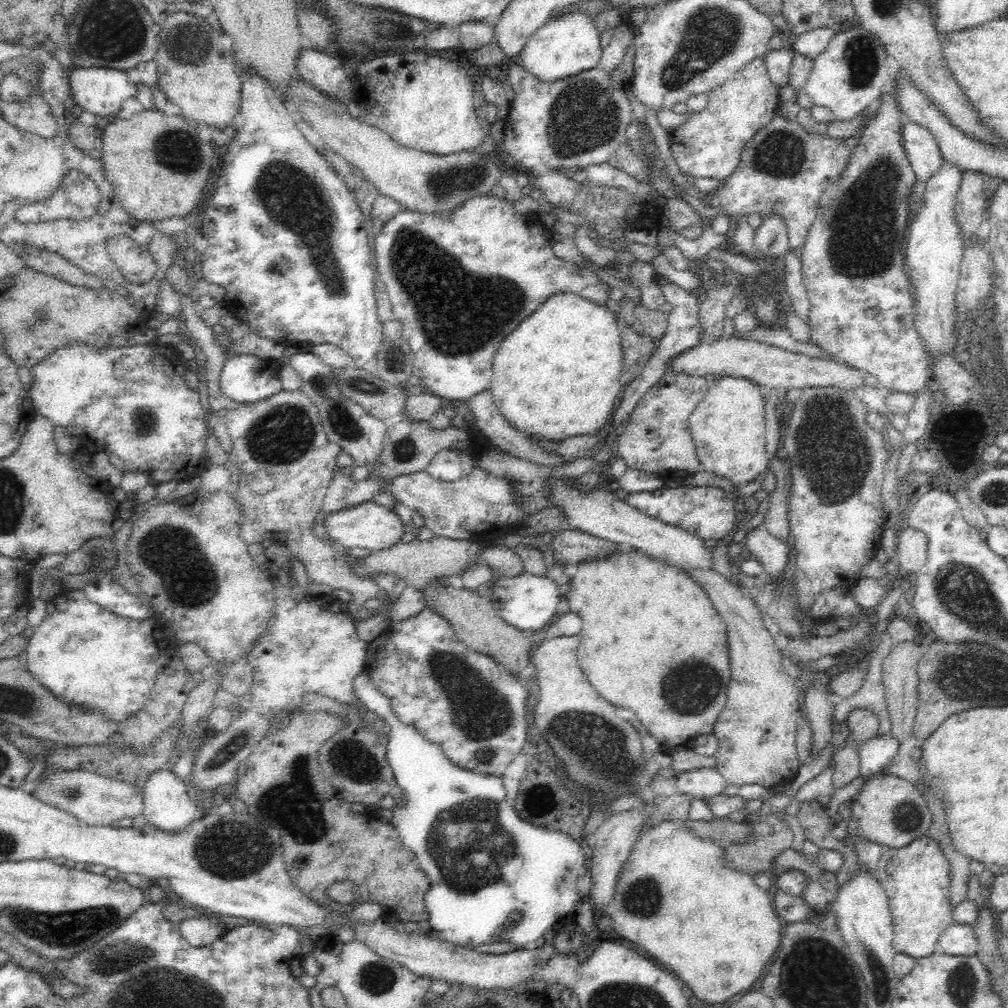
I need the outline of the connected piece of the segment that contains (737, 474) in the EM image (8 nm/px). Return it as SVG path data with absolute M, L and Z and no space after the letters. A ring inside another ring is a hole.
M717 377L710 385L706 398L700 401L697 408L689 416L689 427L693 436L698 460L701 462L700 470L725 476L734 485L746 484L754 481L768 466L769 454L765 445L765 400L760 394L760 386L742 377Z

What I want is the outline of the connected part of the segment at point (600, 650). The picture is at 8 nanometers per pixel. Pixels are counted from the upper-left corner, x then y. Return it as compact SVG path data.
M633 547L577 563L577 572L568 583L570 590L566 592L566 597L568 597L569 610L582 619L582 628L578 634L580 646L577 650L577 661L588 682L594 686L594 690L604 700L634 710L638 720L646 726L648 734L660 743L663 750L672 752L688 746L698 736L711 734L718 715L726 704L730 664L728 664L727 624L714 608L707 592L686 571L664 564Z

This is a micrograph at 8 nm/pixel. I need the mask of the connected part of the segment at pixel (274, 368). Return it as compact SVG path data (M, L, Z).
M254 355L228 357L222 367L219 390L228 399L246 404L272 397L274 394L283 391L282 382L278 377L283 362L284 360L261 359Z

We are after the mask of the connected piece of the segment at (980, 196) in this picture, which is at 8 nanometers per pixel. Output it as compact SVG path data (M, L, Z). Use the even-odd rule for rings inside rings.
M974 170L961 174L961 185L955 202L955 218L961 232L967 238L974 238L982 221L986 219L987 208L984 185L986 174Z

